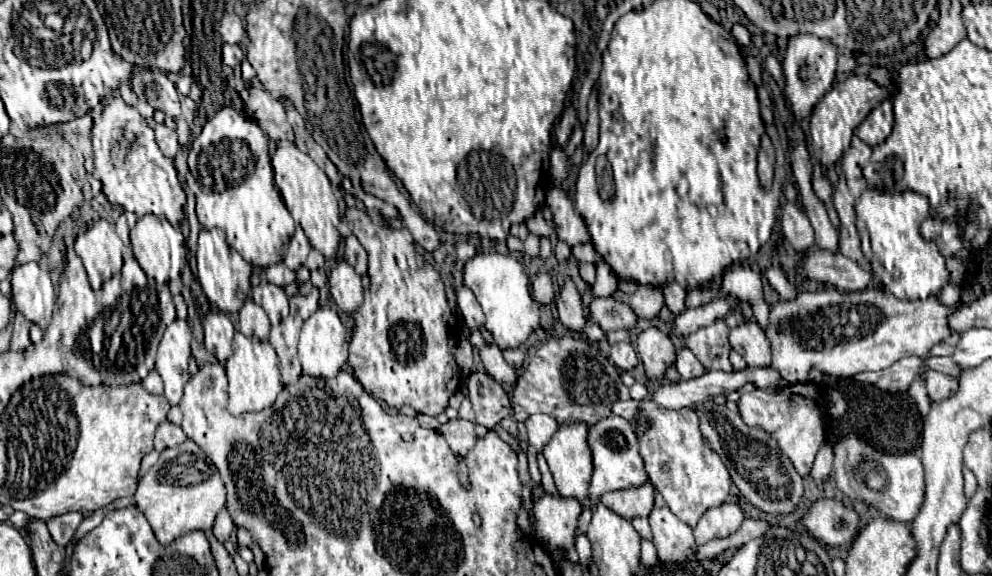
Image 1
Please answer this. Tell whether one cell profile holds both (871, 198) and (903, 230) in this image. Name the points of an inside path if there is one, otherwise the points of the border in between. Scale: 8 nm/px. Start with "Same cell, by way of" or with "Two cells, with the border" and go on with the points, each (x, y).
Same cell, by way of (884, 209)

